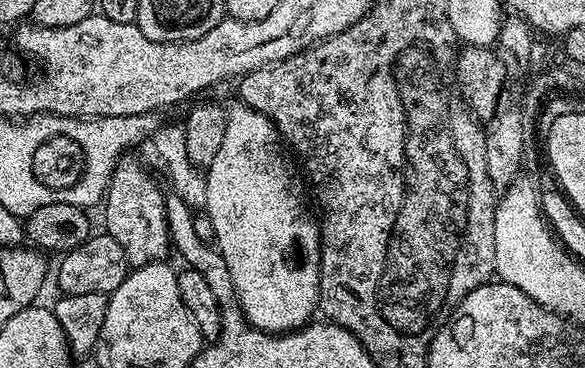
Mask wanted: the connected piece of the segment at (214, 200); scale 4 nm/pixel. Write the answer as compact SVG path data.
M236 103L233 109L227 110L228 126L226 135L222 139L222 148L218 155L214 155L214 163L206 171L206 212L210 223L214 223L216 232L215 248L219 249L222 259L226 259L226 267L230 271L230 279L234 283L236 298L240 300L240 310L244 312L244 318L254 329L260 329L263 333L273 335L288 335L293 331L299 331L313 320L312 312L315 314L320 300L320 227L315 216L308 214L308 209L304 206L304 193L300 190L300 185L296 182L296 177L292 174L292 169L288 166L288 161L284 158L284 153L280 150L282 138L276 131L276 125L266 115L254 111L250 106L243 103Z

